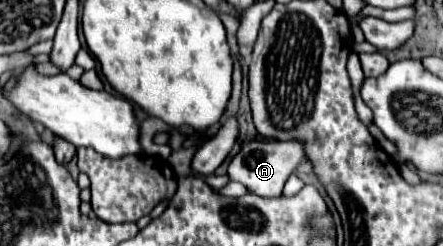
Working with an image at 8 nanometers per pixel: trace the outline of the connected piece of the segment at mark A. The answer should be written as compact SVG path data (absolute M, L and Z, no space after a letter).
M249 142L245 144L239 154L233 156L233 160L229 162L227 174L231 180L241 182L251 194L257 194L262 197L278 197L283 194L283 186L287 182L287 178L295 172L297 164L303 160L305 152L303 146L299 142Z

